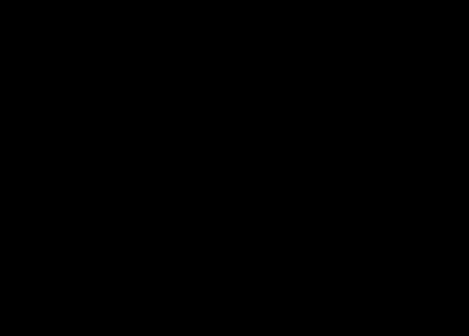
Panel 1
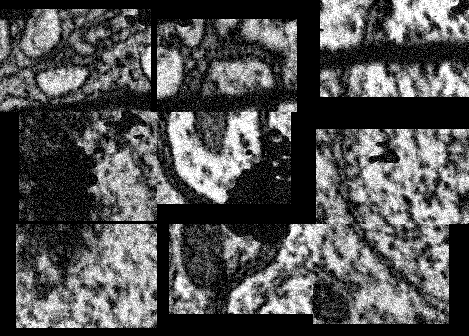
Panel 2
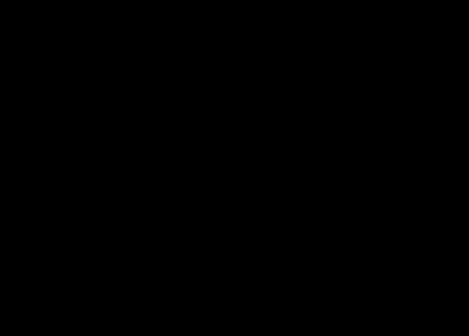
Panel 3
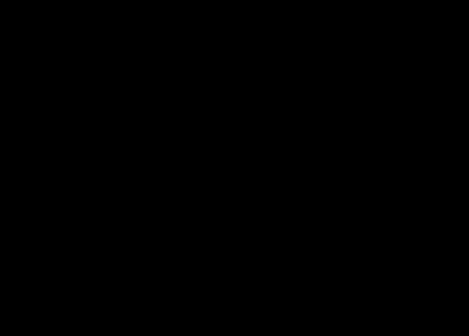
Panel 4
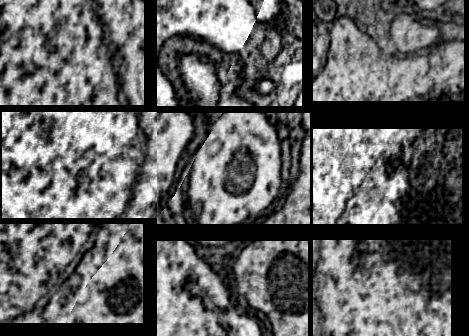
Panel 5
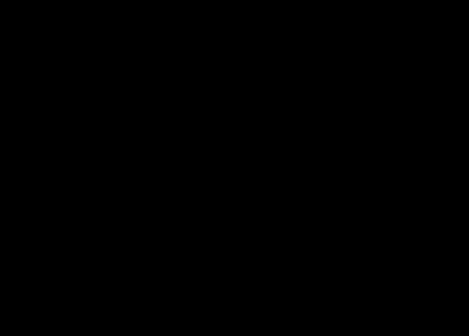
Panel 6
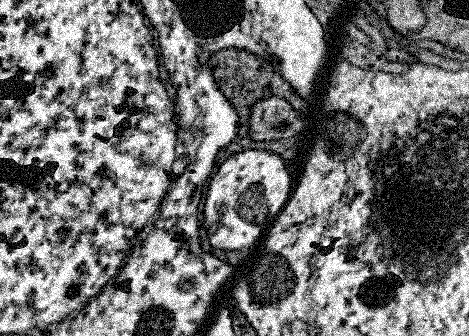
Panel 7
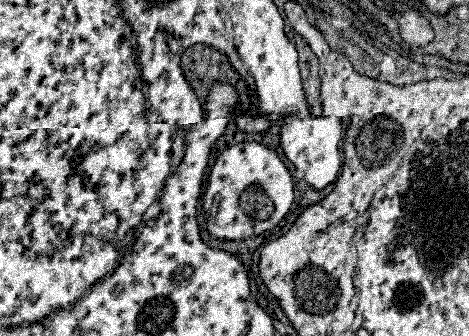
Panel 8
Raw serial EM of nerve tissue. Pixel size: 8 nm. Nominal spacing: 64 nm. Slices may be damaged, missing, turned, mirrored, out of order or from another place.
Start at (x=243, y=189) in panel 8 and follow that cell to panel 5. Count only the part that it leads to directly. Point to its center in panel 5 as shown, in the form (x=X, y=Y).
(x=236, y=174)

